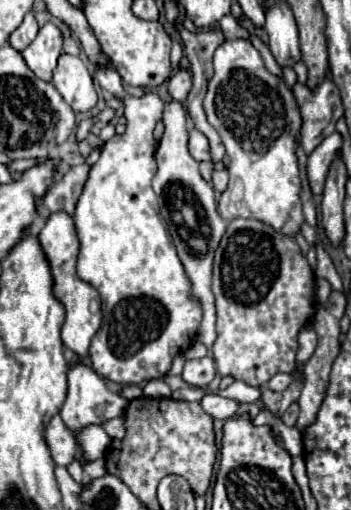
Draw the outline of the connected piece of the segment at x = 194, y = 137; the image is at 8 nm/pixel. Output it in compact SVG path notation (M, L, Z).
M190 128L188 136L188 150L194 160L210 160L210 148L208 148L208 138L202 132L196 132L196 128Z

